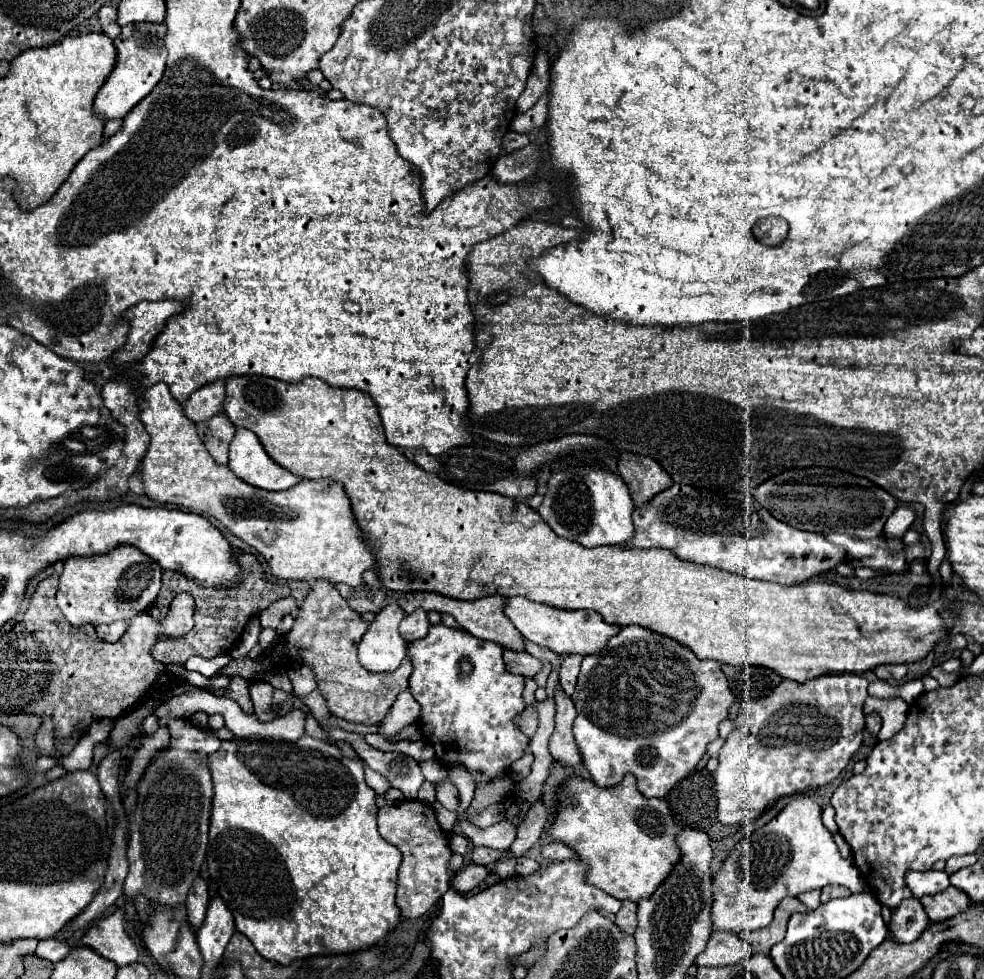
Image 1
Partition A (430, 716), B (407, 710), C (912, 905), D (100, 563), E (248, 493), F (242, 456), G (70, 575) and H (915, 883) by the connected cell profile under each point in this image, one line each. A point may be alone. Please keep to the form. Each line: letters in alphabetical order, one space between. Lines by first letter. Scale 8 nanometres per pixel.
A
B
C
D G
E
F
H

